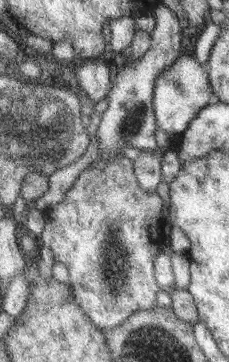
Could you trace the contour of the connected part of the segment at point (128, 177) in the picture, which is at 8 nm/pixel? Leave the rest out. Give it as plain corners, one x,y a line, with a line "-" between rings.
116,155
109,161
83,170
62,202
46,211
46,227
37,237
42,239
42,246
52,250
54,262
62,262
68,267
68,286
75,292
88,318
106,333
122,325
132,314
156,306
160,288
155,279
154,259
164,245
160,234
163,206
156,191
145,192
139,185
133,171
133,160

